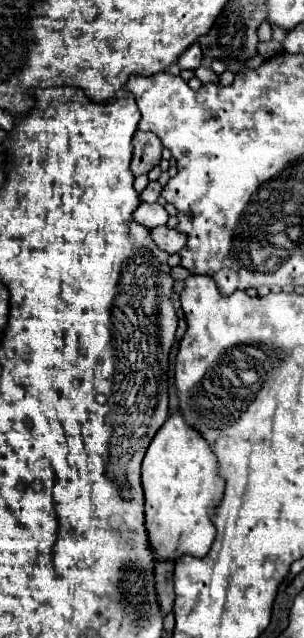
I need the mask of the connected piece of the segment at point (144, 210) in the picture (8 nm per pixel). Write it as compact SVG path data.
M142 202L134 212L134 220L144 224L146 228L158 228L158 226L164 226L168 222L168 212L158 202L154 202L154 204Z

